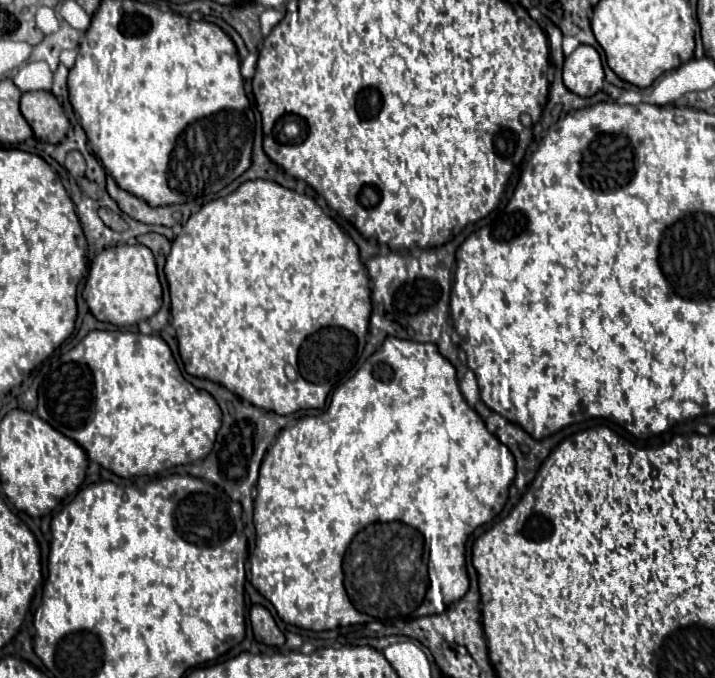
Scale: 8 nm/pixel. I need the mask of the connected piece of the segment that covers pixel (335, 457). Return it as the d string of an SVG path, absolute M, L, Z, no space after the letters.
M388 336L384 344L362 364L362 368L346 384L334 390L326 412L320 416L306 416L298 422L298 426L294 424L284 428L274 446L266 452L266 462L262 460L254 499L256 547L249 557L250 582L264 598L272 602L278 616L286 624L306 630L334 630L338 626L368 624L370 620L392 622L441 614L468 592L464 556L466 540L480 524L486 524L500 514L506 504L514 474L514 458L510 456L508 448L504 448L504 444L500 444L500 440L486 430L484 420L476 414L476 410L468 406L460 392L456 370L450 360L438 352L438 346Z

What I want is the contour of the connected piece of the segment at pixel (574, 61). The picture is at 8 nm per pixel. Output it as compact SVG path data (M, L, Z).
M580 44L564 62L564 86L578 96L594 96L602 90L604 70L596 48Z

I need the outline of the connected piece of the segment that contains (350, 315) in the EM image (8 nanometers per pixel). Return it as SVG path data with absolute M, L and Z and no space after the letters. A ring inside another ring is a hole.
M252 180L244 182L238 190L228 194L226 198L218 198L203 204L196 214L192 214L182 226L182 232L174 238L172 250L166 258L166 280L170 286L170 314L172 314L172 326L176 330L176 340L178 340L178 350L180 358L184 362L184 370L192 376L206 378L212 382L218 382L226 386L230 392L236 396L248 400L250 404L276 412L276 414L292 414L298 410L320 410L326 404L328 394L340 384L346 382L356 370L356 362L364 350L366 344L366 334L368 334L368 320L370 320L370 282L368 282L368 272L360 262L358 256L358 246L352 242L348 234L344 234L338 224L322 212L322 208L314 202L314 198L298 194L294 190L288 190L276 182L270 180ZM284 364L290 364L296 368L300 382L290 382L284 374Z

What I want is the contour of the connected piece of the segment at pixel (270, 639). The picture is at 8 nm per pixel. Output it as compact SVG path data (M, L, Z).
M252 606L250 610L250 624L254 630L254 638L266 646L282 646L285 636L278 630L274 618L264 606Z

